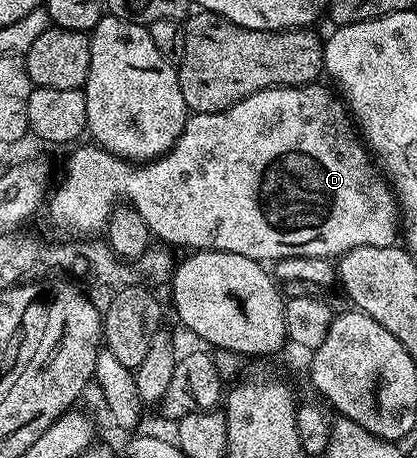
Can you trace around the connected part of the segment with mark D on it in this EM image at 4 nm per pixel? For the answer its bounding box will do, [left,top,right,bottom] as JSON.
[44,84,400,264]

